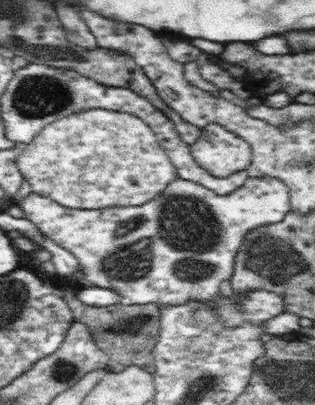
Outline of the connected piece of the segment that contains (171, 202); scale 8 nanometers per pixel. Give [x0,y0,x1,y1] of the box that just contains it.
[21,177,291,307]

